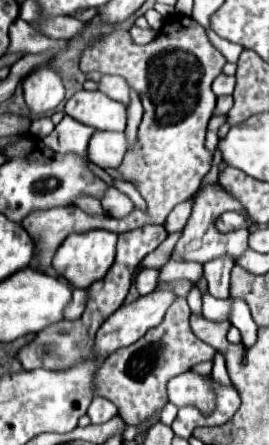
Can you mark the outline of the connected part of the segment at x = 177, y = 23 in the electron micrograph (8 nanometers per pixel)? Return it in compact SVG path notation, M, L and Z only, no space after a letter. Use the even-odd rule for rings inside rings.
M169 16L159 32L159 36L139 46L131 40L129 32L117 30L93 42L81 56L81 72L101 72L117 74L127 80L131 88L137 90L145 114L137 130L137 142L125 154L123 164L117 168L123 180L131 182L137 192L147 202L147 212L133 208L125 218L111 218L107 214L91 216L79 208L49 208L31 212L21 224L37 240L37 270L51 264L51 258L59 244L71 232L87 232L91 228L103 228L115 234L123 234L147 224L163 224L169 212L183 200L191 198L209 172L211 154L205 150L207 122L215 108L215 94L211 90L213 80L221 74L225 58L209 42L207 32L195 26L189 16Z

